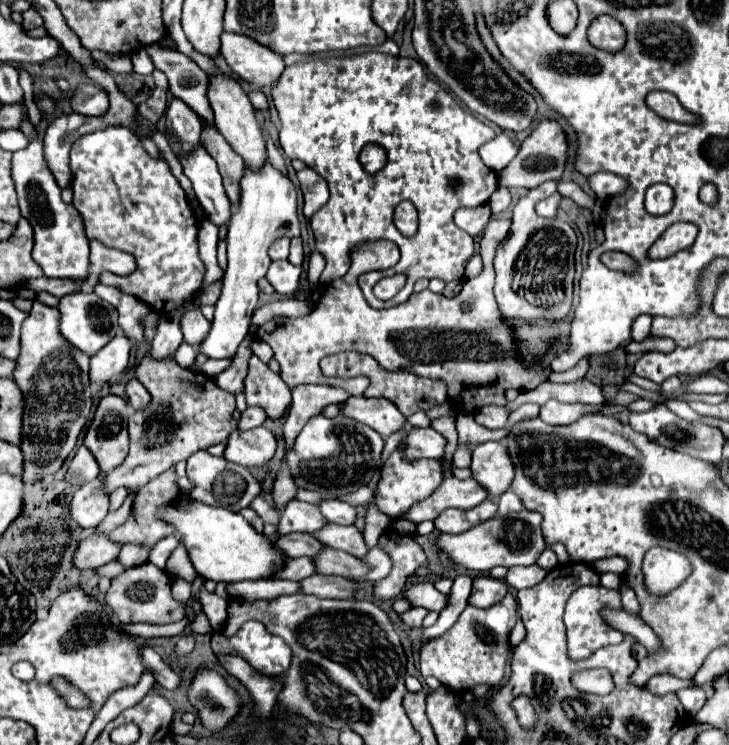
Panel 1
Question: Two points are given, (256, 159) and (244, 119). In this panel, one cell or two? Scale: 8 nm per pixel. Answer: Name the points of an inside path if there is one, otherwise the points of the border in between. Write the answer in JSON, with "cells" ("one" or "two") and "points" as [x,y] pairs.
{"cells":"one","points":[[250,137]]}

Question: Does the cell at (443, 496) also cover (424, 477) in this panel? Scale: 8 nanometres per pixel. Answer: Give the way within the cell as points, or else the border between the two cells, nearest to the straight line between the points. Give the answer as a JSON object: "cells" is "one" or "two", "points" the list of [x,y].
{"cells":"two","points":[[404,517],[417,502],[426,500],[435,492],[446,474]]}

